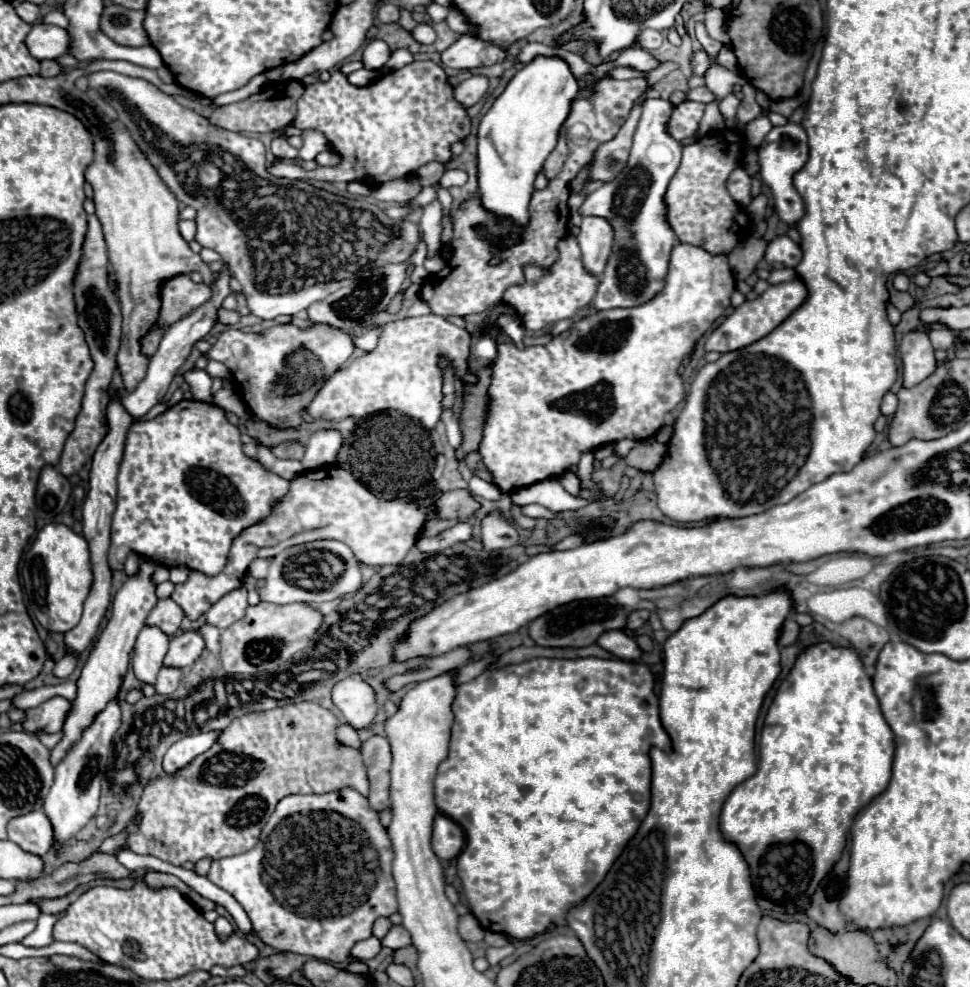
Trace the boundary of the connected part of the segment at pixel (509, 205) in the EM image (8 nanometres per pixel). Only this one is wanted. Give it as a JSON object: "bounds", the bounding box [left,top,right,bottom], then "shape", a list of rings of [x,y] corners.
{"bounds":[478,57,578,227],"shape":[[[536,57],[520,69],[478,125],[478,195],[486,211],[510,219],[516,227],[528,223],[528,203],[534,179],[558,141],[560,125],[578,97],[570,67],[560,57]]]}

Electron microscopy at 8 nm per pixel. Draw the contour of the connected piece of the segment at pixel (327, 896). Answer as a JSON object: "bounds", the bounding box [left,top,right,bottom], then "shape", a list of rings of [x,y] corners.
{"bounds":[206,787,398,963],"shape":[[[344,787],[342,791],[334,791],[334,793],[322,793],[322,795],[288,795],[288,797],[284,797],[276,805],[276,811],[268,819],[266,827],[262,829],[260,841],[250,851],[246,851],[246,853],[212,861],[212,867],[210,867],[208,875],[206,875],[206,879],[210,879],[212,883],[216,883],[224,891],[228,891],[244,907],[244,911],[248,913],[248,917],[250,917],[250,921],[254,925],[254,931],[258,933],[258,937],[266,945],[274,947],[276,951],[292,951],[292,953],[308,955],[308,957],[330,961],[330,963],[344,963],[350,957],[350,949],[354,947],[354,943],[358,943],[362,939],[368,939],[372,935],[372,925],[374,925],[374,921],[378,917],[390,917],[392,913],[398,911],[396,885],[394,885],[394,877],[392,877],[392,859],[394,859],[392,843],[388,839],[386,829],[380,825],[378,813],[370,809],[370,805],[368,805],[368,801],[366,801],[364,795],[360,795],[352,787]]]}

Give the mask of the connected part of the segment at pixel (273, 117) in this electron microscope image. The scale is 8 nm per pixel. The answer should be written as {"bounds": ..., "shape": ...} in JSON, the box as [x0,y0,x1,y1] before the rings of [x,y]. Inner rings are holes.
{"bounds":[210,81,304,133],"shape":[[[290,81],[290,83],[270,83],[264,87],[262,93],[252,95],[240,103],[234,105],[226,105],[226,107],[214,107],[212,115],[210,115],[210,123],[228,129],[228,131],[252,131],[252,133],[268,133],[268,131],[278,131],[286,125],[292,123],[294,115],[296,115],[296,101],[300,99],[300,95],[304,93],[302,83],[298,81]]]}

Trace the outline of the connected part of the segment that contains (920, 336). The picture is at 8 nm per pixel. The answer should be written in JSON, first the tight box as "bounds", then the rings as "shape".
{"bounds":[900,331,936,387],"shape":[[[912,331],[902,337],[900,357],[904,367],[904,387],[914,387],[934,373],[936,359],[932,355],[932,343],[924,331]]]}

